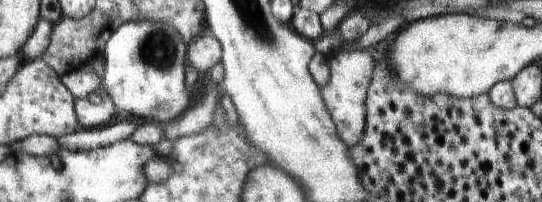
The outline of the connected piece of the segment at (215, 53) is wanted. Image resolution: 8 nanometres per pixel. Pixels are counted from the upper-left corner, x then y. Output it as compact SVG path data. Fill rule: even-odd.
M211 32L194 39L188 45L188 50L189 64L198 72L210 70L223 60L223 48Z

